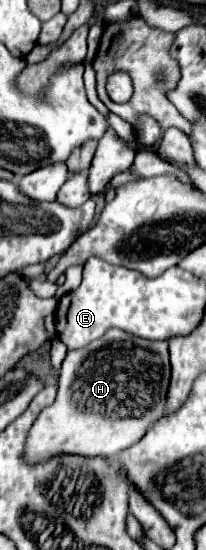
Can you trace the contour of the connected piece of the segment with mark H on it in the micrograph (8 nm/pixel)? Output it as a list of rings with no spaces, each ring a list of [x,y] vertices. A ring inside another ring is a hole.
[[[108,329],[106,337],[84,349],[68,351],[60,369],[56,401],[42,409],[28,433],[28,459],[38,463],[56,453],[114,457],[138,443],[164,415],[168,383],[166,341],[148,341],[120,329]]]

